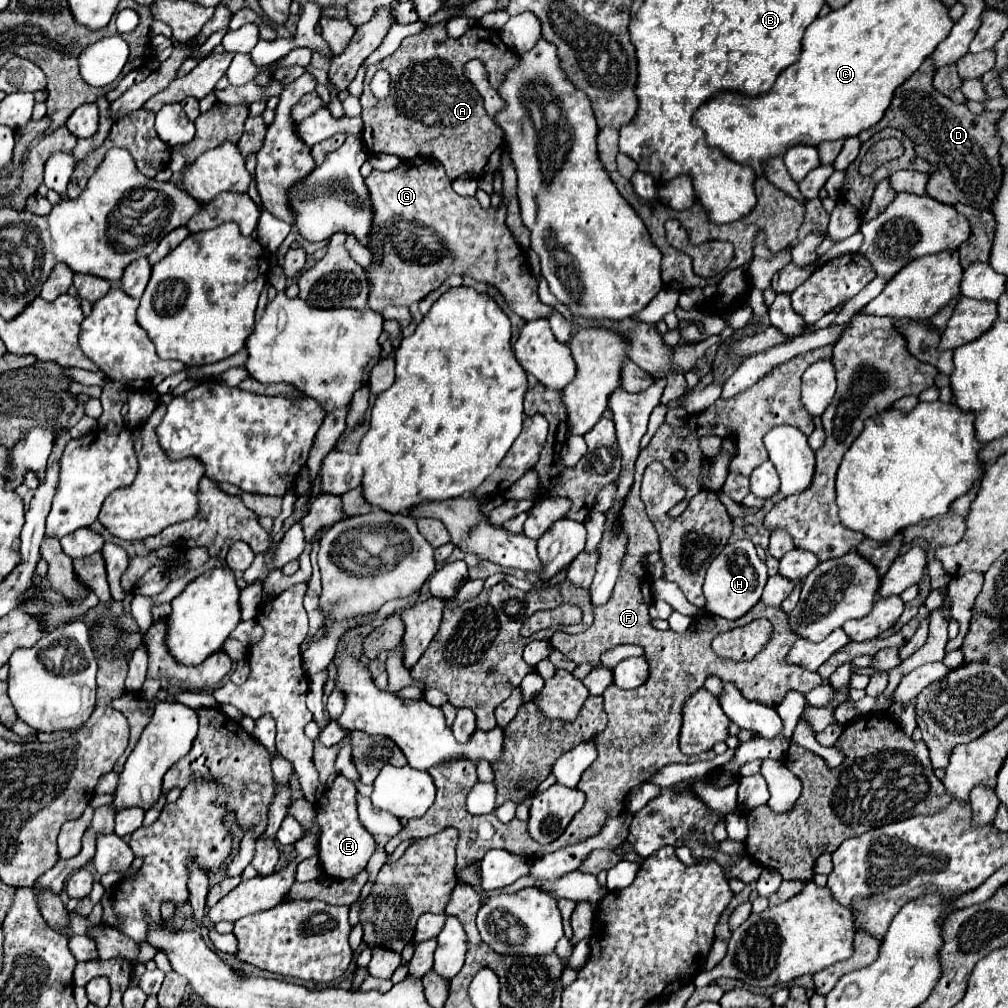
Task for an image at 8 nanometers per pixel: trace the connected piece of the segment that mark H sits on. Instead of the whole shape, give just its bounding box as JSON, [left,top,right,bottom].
[703,539,767,619]

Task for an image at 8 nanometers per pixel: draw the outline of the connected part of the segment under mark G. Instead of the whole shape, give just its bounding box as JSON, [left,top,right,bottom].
[365,150,549,321]

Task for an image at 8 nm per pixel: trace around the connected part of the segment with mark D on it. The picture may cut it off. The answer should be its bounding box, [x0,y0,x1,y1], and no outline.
[857,57,1003,211]

